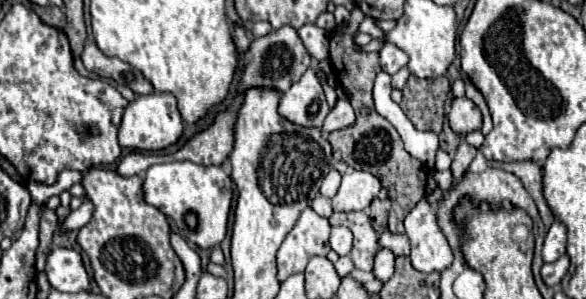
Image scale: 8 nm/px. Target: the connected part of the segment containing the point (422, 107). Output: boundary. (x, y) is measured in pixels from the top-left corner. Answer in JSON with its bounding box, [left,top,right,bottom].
[402,75,450,133]

